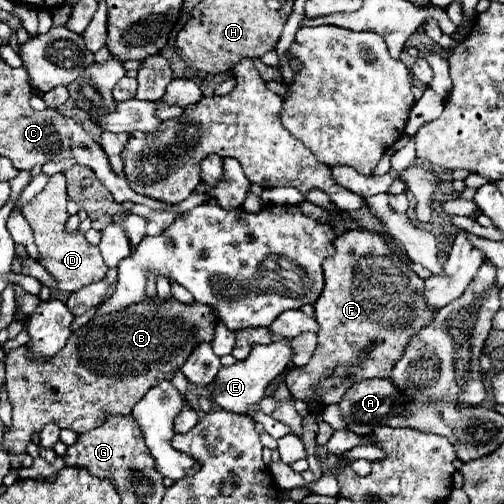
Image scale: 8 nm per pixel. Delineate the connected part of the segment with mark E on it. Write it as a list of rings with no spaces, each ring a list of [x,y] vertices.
[[[289,338],[271,342],[271,344],[253,344],[251,352],[249,352],[249,356],[245,360],[235,362],[233,366],[221,366],[219,368],[217,376],[213,378],[213,384],[207,386],[211,390],[209,396],[223,410],[251,416],[255,422],[261,423],[264,431],[276,440],[290,434],[289,427],[277,422],[273,417],[263,414],[258,409],[258,402],[259,398],[265,394],[269,382],[287,368],[291,358],[293,358],[293,346],[291,346]]]

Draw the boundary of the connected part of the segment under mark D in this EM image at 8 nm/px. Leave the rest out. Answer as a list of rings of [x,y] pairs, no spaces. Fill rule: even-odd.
[[[53,174],[49,178],[47,186],[29,204],[23,206],[23,216],[31,224],[35,244],[39,248],[41,264],[55,276],[57,288],[63,290],[63,292],[77,292],[87,284],[103,280],[109,268],[105,266],[99,248],[91,246],[87,240],[75,240],[75,236],[63,232],[63,226],[69,218],[69,214],[65,210],[65,204],[67,204],[65,176],[63,174]]]

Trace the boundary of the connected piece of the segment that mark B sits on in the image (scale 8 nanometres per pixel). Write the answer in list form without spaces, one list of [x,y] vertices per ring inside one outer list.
[[[145,298],[131,308],[113,312],[107,316],[91,318],[83,328],[75,330],[67,346],[53,360],[29,360],[25,348],[11,350],[5,356],[7,366],[7,392],[13,406],[13,422],[3,430],[3,446],[9,454],[19,456],[27,452],[27,444],[33,434],[39,434],[47,424],[57,424],[59,428],[71,428],[75,432],[89,432],[105,420],[105,414],[131,414],[133,406],[143,398],[143,394],[155,386],[159,380],[171,380],[173,372],[189,358],[199,342],[211,342],[215,314],[205,304],[181,304],[177,300],[149,300]]]

